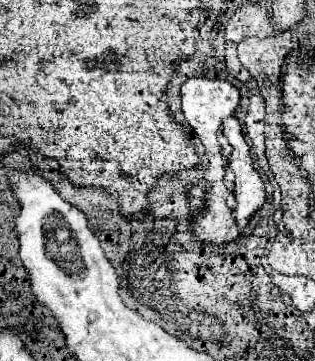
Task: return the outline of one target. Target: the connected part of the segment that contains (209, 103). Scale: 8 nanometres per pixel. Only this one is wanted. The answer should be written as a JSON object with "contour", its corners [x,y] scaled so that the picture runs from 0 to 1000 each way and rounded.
{"contour":[[[606,211],[581,238],[575,238],[575,299],[587,316],[587,332],[606,343],[613,366],[638,382],[651,416],[657,416],[657,438],[663,443],[702,443],[708,454],[708,432],[702,432],[702,404],[689,393],[689,366],[702,349],[702,332],[733,321],[746,310],[759,288],[759,244],[746,233],[733,233],[721,216],[657,216],[657,211]]]}

